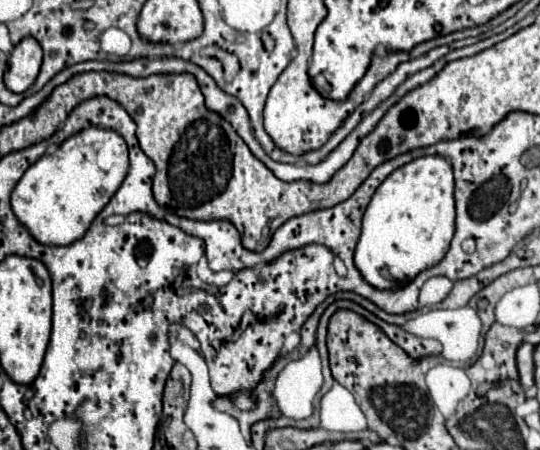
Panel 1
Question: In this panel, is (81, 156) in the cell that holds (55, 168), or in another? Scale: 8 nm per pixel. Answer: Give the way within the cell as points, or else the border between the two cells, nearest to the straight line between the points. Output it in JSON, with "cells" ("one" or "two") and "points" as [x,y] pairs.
{"cells":"one","points":[[68,169]]}

